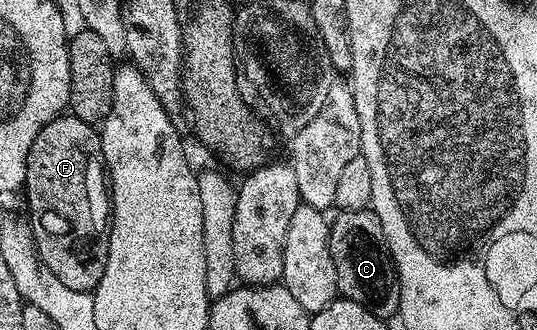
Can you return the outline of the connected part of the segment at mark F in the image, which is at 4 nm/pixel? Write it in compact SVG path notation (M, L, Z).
M61 115L55 117L50 123L38 131L34 143L28 152L26 159L26 175L24 176L24 187L22 196L28 200L28 209L30 214L30 224L32 230L32 240L35 242L36 251L39 253L41 265L49 272L58 277L59 282L64 283L73 291L91 294L96 288L96 284L102 279L102 271L106 271L106 255L108 254L108 230L112 228L112 203L110 200L110 185L106 180L106 166L104 163L104 152L102 152L102 143L97 126L88 125L82 119L71 115Z

